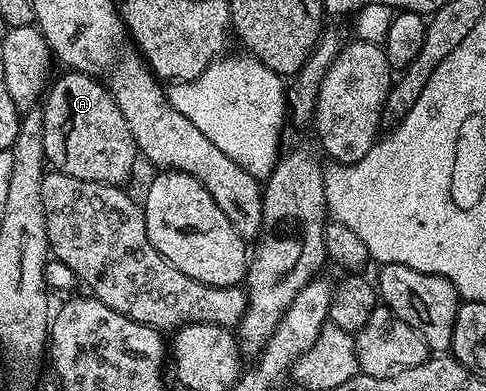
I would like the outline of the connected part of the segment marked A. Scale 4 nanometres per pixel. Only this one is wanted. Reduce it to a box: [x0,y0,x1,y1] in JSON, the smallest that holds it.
[43,70,139,185]

